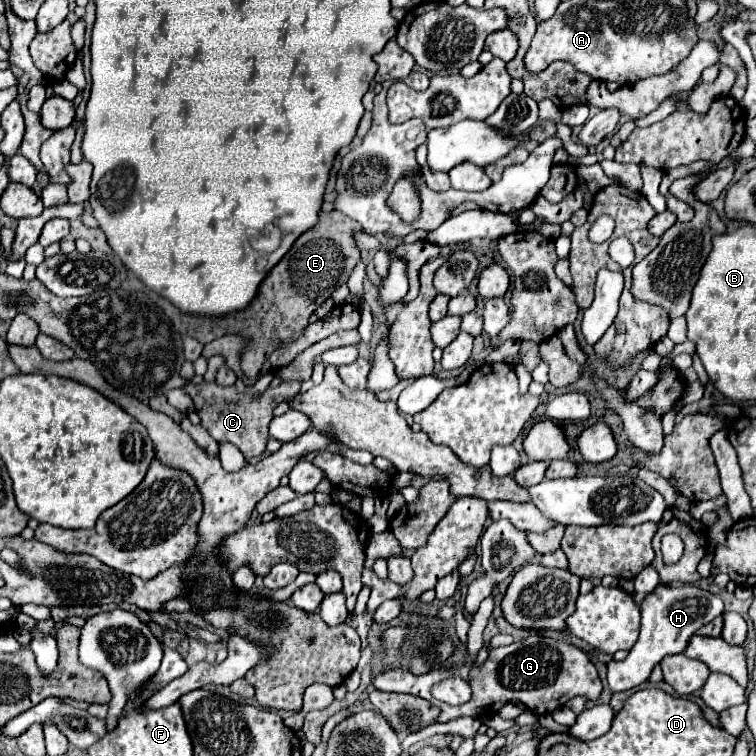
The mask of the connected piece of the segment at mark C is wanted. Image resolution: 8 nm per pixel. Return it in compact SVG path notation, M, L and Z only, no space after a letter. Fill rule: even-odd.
M200 381L196 385L186 385L186 391L194 401L194 409L200 417L202 427L218 443L236 445L246 457L246 461L252 461L262 457L266 451L266 443L270 439L268 425L274 417L272 415L274 407L300 393L300 381L282 381L278 387L268 387L260 395L240 395L234 387L220 387L216 383L206 383L206 381Z

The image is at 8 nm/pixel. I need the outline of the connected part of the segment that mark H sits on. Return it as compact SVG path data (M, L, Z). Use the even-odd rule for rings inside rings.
M684 585L684 587L660 587L654 593L650 593L642 605L642 627L640 637L636 645L630 649L628 657L624 661L610 661L608 663L608 685L610 691L626 691L640 683L644 683L654 665L662 661L664 655L682 653L686 649L688 639L706 623L710 623L714 617L722 615L724 603L718 595L712 595L696 585Z

